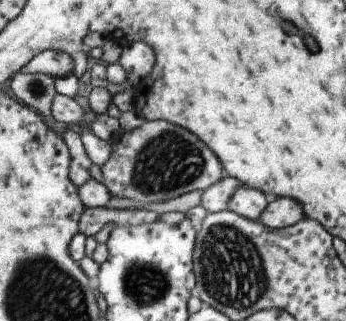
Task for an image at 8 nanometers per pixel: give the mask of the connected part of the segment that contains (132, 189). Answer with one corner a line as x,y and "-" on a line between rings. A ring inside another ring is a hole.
144,120
135,129
121,132
113,153
102,163
101,183
113,197
135,203
167,201
197,189
207,189
220,179
222,165
193,133
163,120

